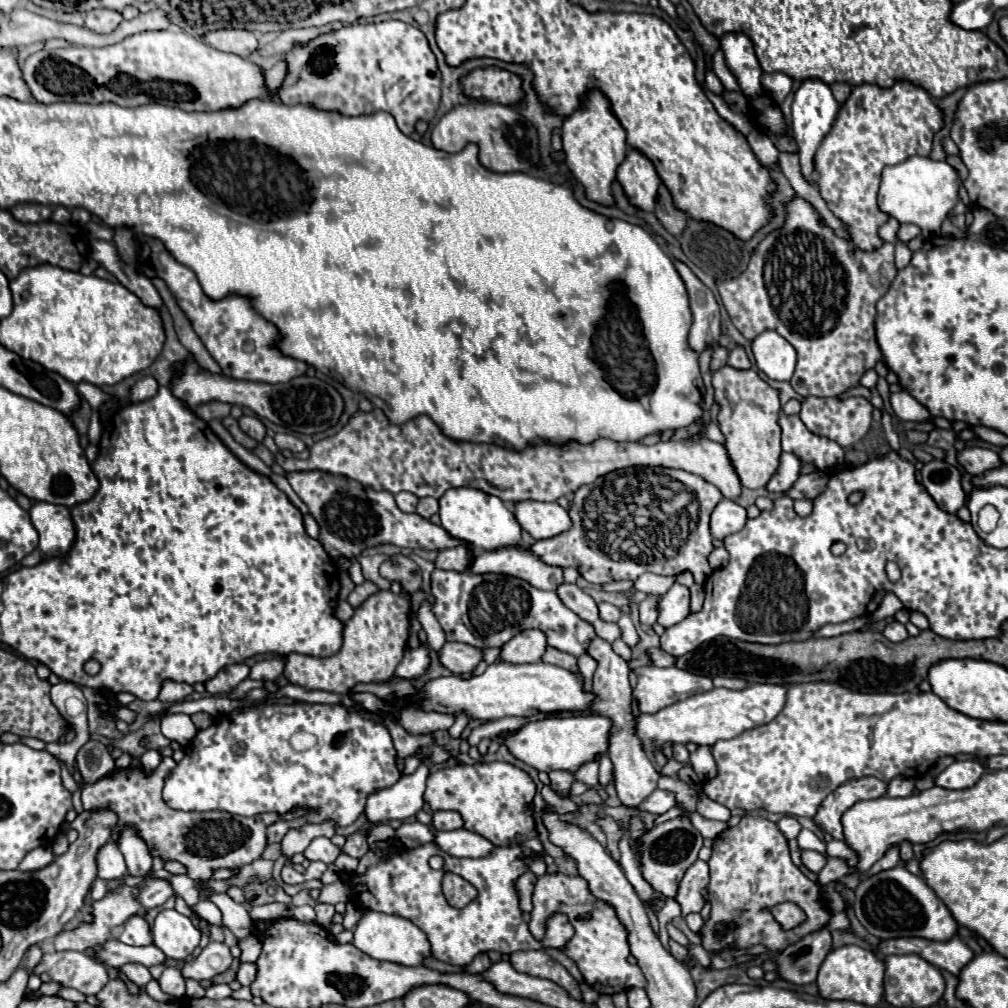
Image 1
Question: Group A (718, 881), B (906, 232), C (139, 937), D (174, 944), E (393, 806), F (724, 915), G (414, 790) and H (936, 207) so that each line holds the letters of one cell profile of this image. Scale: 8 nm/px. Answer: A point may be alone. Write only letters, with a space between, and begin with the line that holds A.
A F
B
C
D
E G
H

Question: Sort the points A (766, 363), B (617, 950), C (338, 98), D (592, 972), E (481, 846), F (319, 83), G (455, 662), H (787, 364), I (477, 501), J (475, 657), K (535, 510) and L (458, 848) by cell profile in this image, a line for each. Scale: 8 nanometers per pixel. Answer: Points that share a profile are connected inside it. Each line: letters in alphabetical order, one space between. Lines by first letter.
A H
B D
C F
E L
G J
I
K

